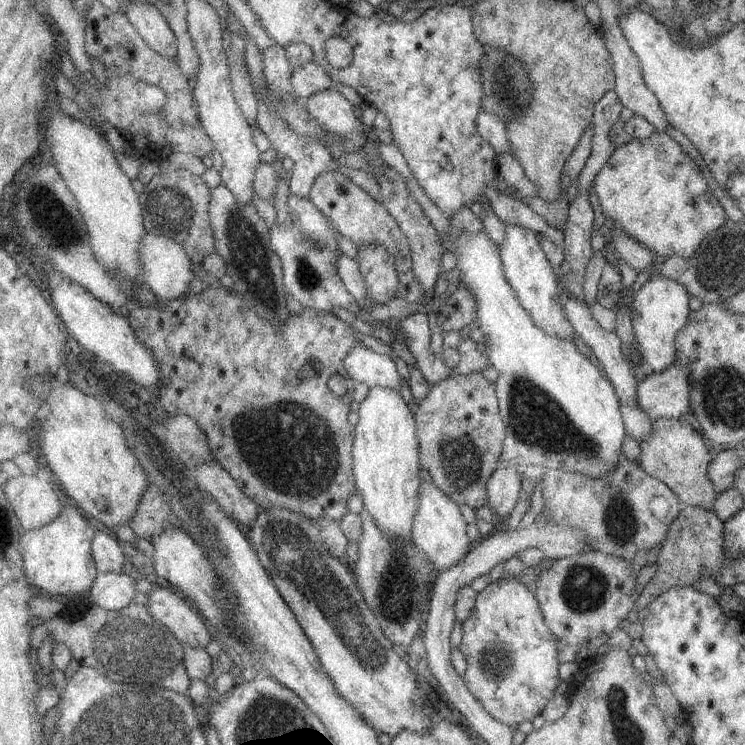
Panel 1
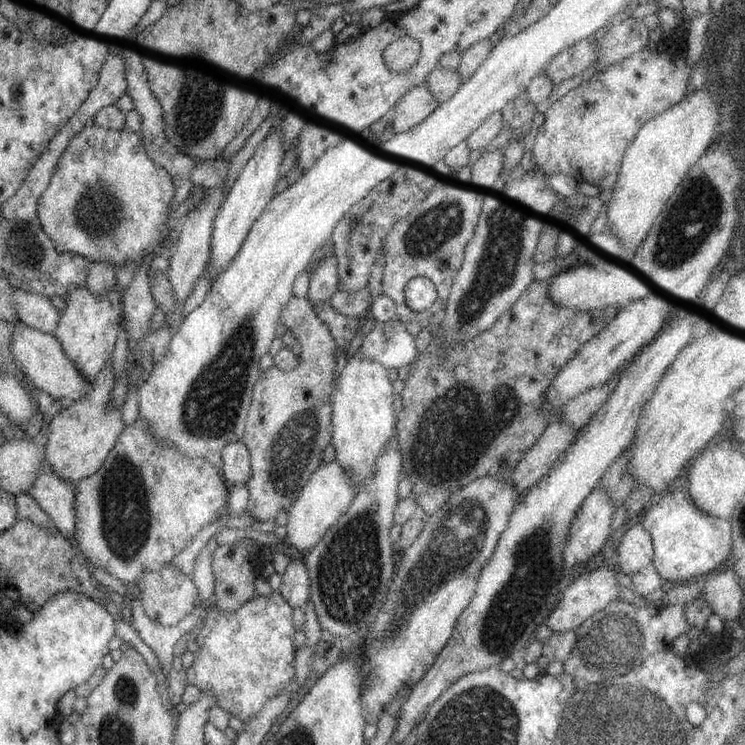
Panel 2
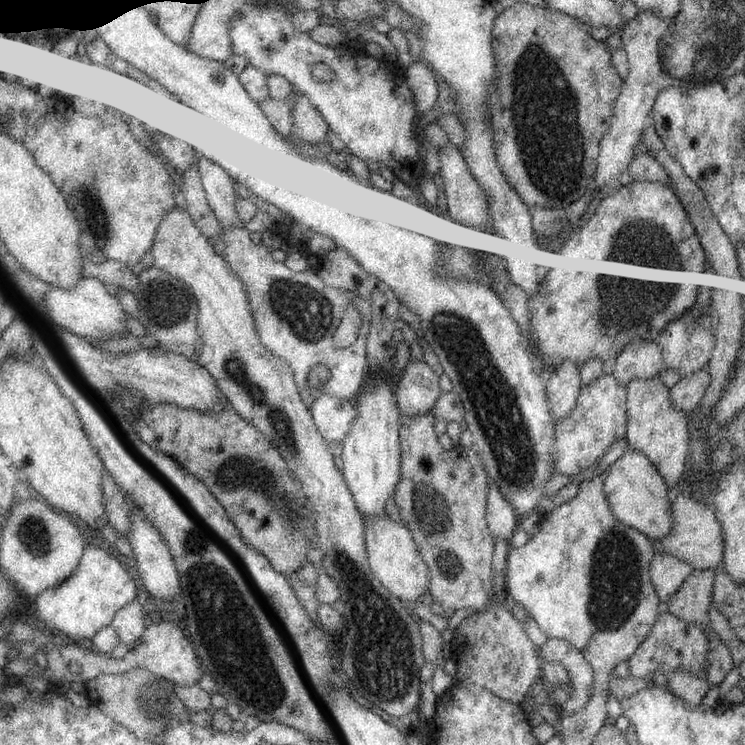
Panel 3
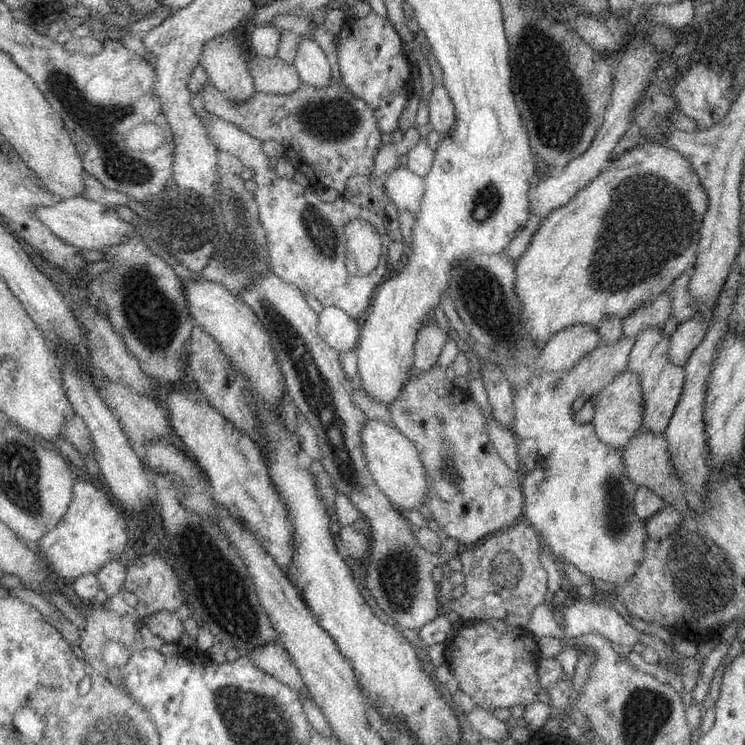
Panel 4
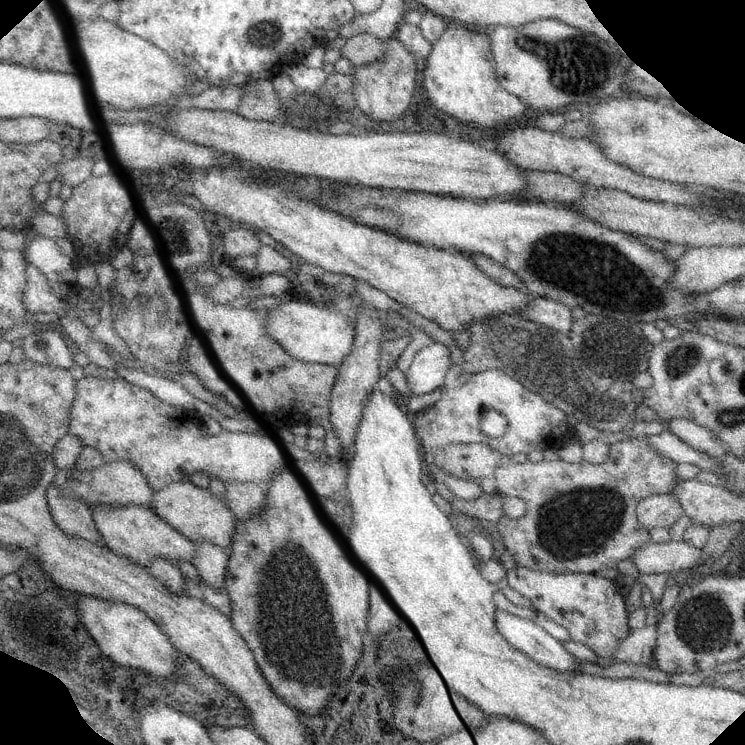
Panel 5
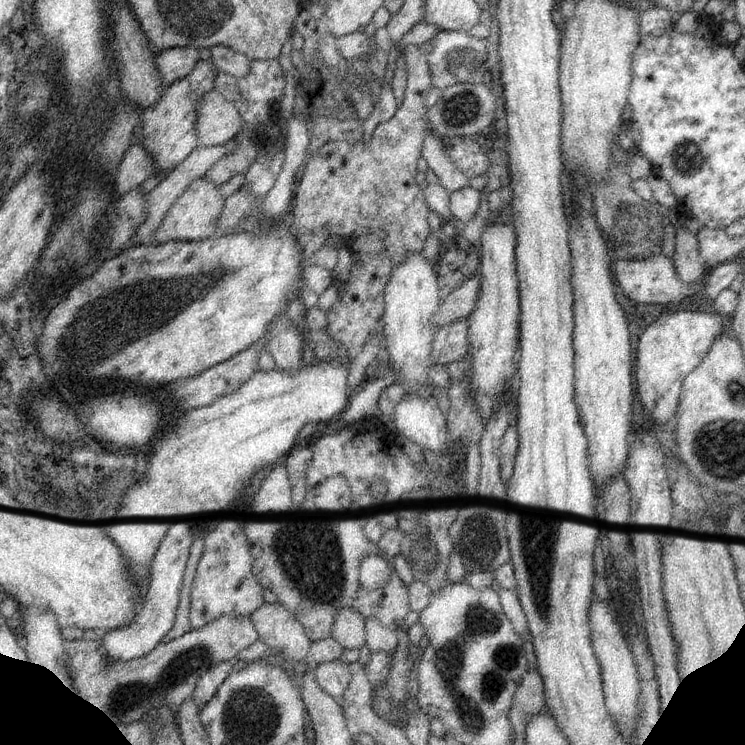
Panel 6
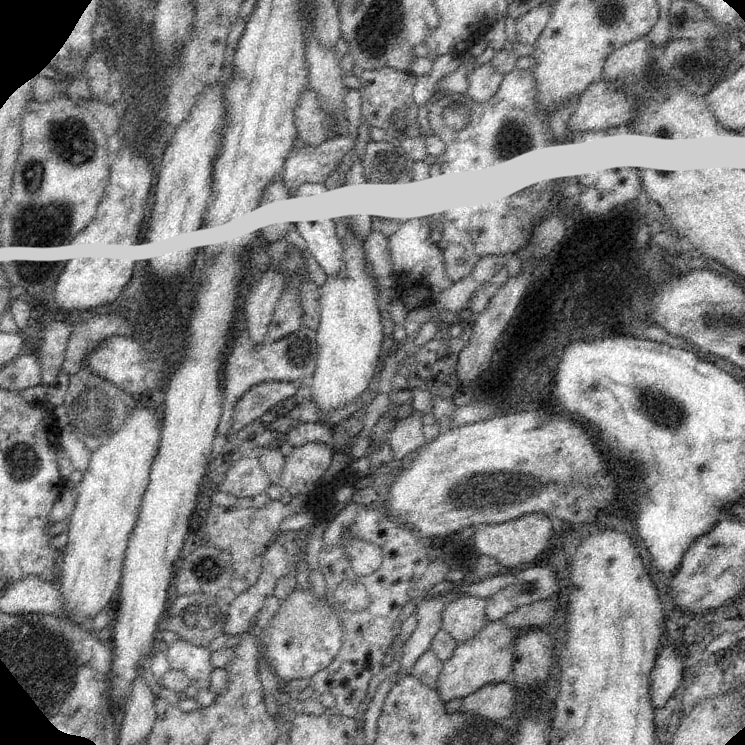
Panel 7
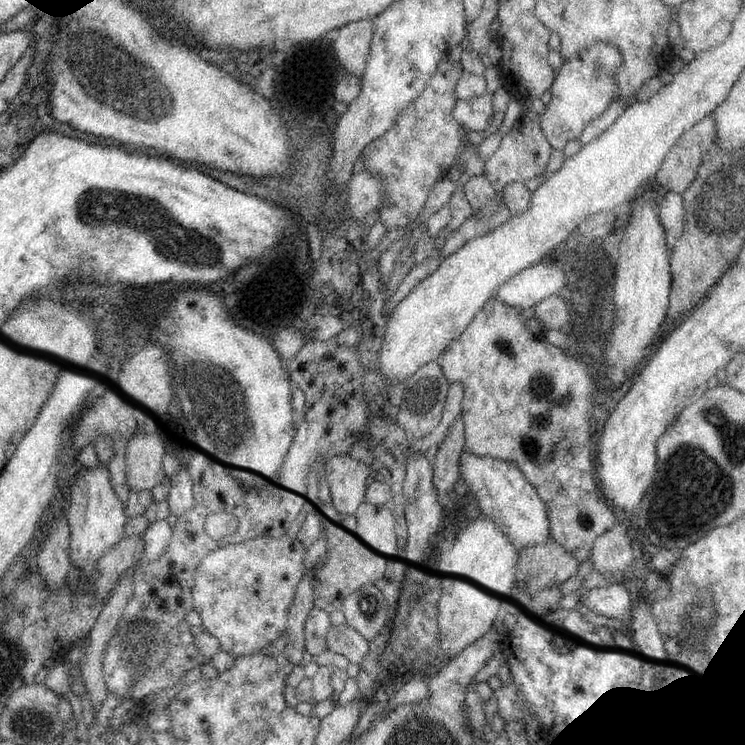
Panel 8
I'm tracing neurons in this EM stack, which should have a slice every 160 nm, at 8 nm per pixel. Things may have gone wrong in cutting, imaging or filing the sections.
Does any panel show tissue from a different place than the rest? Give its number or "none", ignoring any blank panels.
none

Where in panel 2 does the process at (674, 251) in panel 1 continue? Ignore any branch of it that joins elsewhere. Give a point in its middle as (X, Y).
(106, 200)

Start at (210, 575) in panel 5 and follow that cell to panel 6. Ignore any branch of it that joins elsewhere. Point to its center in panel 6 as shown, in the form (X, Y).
(161, 198)

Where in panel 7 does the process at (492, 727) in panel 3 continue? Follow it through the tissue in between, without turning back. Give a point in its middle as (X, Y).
(195, 661)

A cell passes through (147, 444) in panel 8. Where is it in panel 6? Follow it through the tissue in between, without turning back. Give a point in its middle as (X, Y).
(218, 120)

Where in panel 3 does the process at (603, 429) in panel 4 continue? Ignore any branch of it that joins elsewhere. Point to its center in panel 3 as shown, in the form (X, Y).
(635, 494)

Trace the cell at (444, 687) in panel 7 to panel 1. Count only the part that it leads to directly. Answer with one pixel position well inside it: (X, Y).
(659, 310)

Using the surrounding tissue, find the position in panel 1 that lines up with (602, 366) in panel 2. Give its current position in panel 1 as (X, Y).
(149, 380)

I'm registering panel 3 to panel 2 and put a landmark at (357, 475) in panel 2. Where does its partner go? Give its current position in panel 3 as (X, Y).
(377, 555)

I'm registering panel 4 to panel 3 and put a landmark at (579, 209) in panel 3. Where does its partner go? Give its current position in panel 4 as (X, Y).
(586, 167)

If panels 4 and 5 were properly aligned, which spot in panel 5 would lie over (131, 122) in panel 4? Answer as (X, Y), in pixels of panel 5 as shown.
(721, 404)

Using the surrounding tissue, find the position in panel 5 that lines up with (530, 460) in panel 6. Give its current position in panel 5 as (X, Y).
(524, 260)

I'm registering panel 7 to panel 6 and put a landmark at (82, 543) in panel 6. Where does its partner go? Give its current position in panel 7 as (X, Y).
(726, 253)

